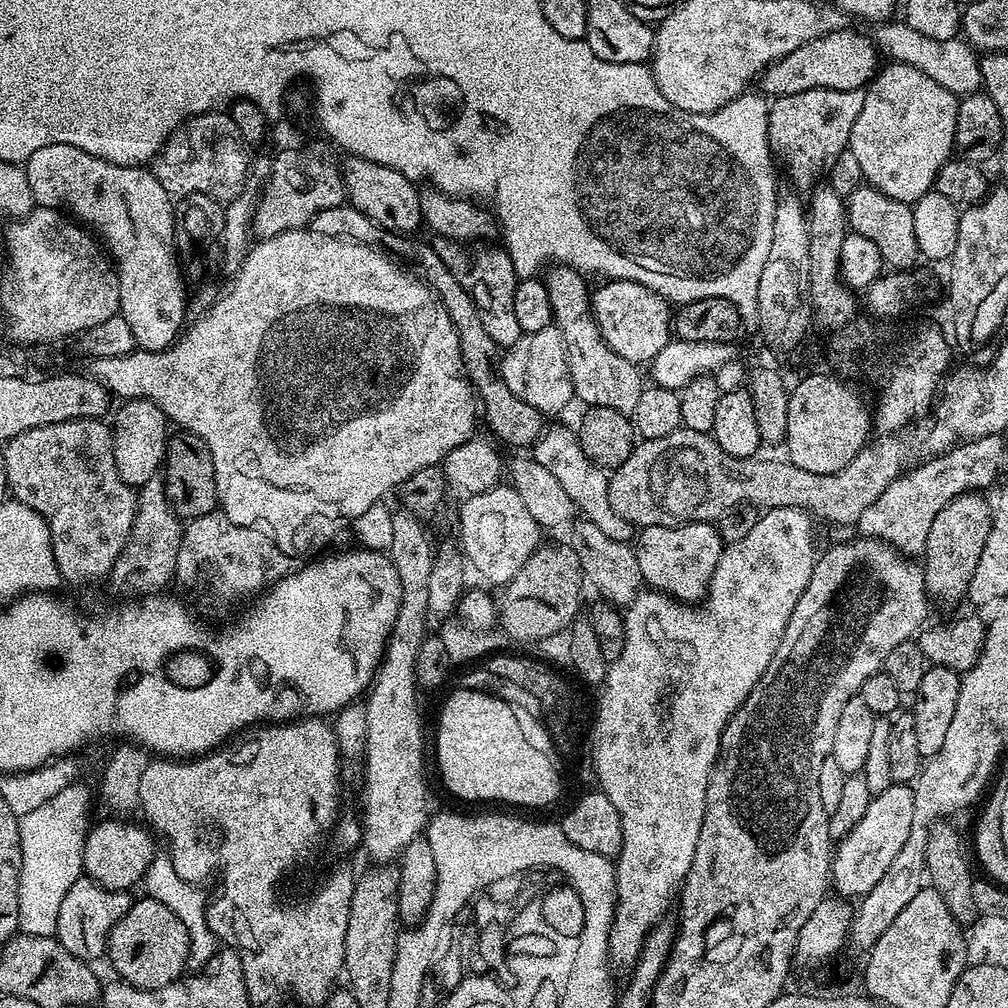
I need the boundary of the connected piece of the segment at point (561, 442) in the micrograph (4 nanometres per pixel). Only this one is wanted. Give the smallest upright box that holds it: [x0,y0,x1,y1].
[534,427,634,544]

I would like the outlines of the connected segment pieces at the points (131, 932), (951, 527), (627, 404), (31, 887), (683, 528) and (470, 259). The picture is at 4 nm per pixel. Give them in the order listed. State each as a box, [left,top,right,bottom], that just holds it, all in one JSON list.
[[106,899,192,992],[922,495,994,600],[542,266,642,414],[20,782,92,936],[634,522,722,602],[431,236,521,350]]

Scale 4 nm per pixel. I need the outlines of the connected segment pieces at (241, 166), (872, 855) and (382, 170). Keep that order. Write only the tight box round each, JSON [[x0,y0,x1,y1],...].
[[150,110,250,202],[830,782,914,897],[342,155,422,234]]

